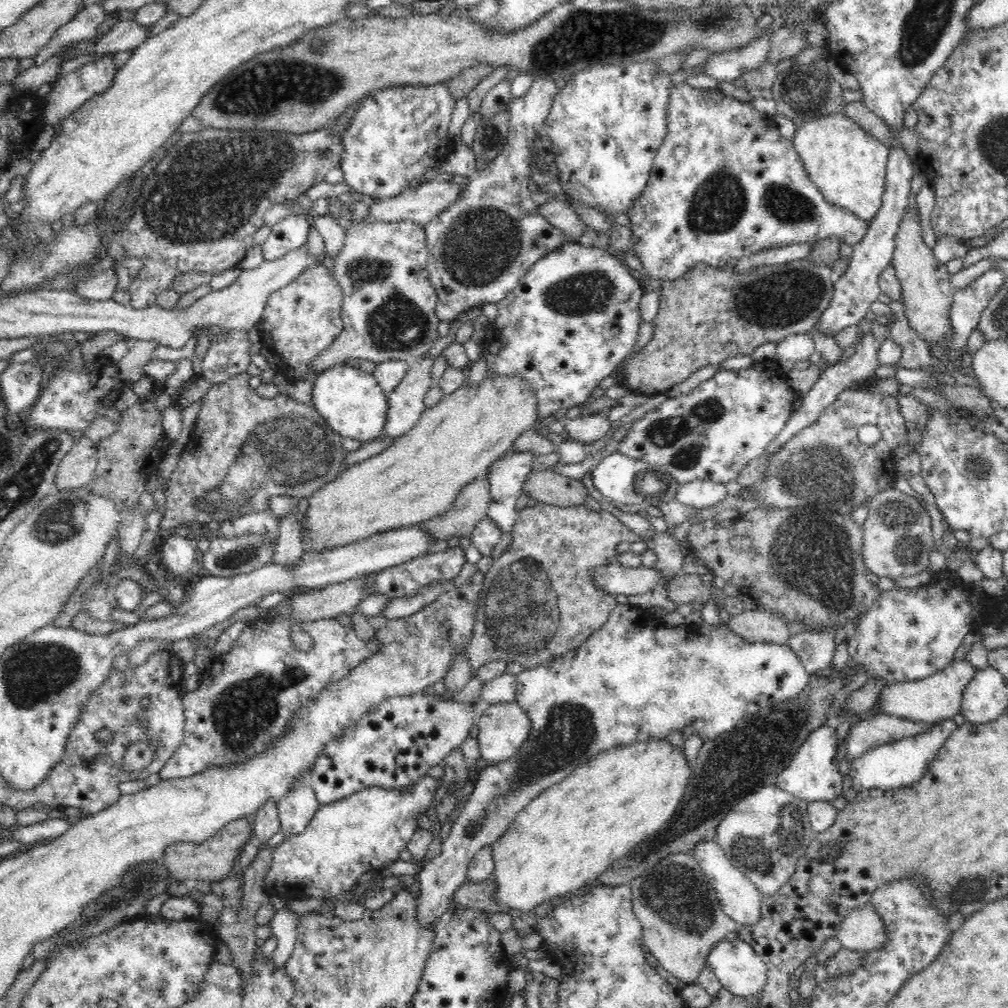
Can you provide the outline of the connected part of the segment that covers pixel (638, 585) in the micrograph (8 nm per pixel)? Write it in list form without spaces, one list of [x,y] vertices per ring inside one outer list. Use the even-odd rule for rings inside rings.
[[[618,563],[596,568],[591,576],[598,587],[614,596],[646,594],[663,581],[663,575],[656,568],[625,568]]]

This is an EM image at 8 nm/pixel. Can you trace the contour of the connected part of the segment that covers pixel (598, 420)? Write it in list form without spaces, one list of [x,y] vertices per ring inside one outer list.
[[[560,412],[555,417],[556,419],[563,417],[561,420],[565,421],[564,430],[567,431],[569,440],[584,445],[602,440],[611,425],[606,412],[585,417],[577,416],[574,412]]]

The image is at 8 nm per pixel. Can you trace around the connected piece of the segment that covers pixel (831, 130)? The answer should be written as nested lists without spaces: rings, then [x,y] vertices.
[[[842,110],[822,117],[822,120],[798,126],[793,143],[804,169],[826,200],[848,209],[869,224],[883,203],[890,148],[867,133]]]

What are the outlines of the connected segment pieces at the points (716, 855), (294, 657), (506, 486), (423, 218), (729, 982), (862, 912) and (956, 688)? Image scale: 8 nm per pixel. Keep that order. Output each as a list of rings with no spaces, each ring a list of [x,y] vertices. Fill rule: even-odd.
[[[704,840],[693,850],[700,868],[704,871],[706,878],[715,888],[722,910],[738,925],[756,924],[760,920],[760,902],[762,896],[756,885],[737,867],[734,866],[723,848],[715,840]]]
[[[291,618],[281,619],[276,621],[270,620],[258,620],[254,622],[250,627],[246,627],[242,634],[236,640],[234,647],[229,650],[226,654],[216,655],[212,664],[208,670],[201,675],[201,682],[195,691],[190,691],[183,696],[182,704],[185,712],[185,729],[184,738],[178,745],[176,752],[164,763],[161,768],[159,776],[162,780],[172,780],[176,778],[188,778],[188,776],[198,775],[198,772],[202,772],[202,769],[206,767],[213,767],[214,765],[231,765],[232,763],[241,763],[248,760],[254,755],[263,753],[270,743],[273,743],[277,736],[282,736],[285,731],[285,726],[288,721],[293,719],[293,716],[299,711],[300,707],[307,705],[310,699],[315,699],[315,696],[328,684],[334,681],[343,679],[349,672],[350,669],[357,667],[363,660],[372,656],[376,651],[379,651],[380,643],[373,638],[370,642],[363,642],[356,636],[354,628],[351,626],[342,625],[336,619],[320,619],[320,620],[300,620],[300,622],[293,622]],[[294,627],[300,628],[300,630],[306,632],[306,634],[312,637],[312,648],[307,651],[300,651],[293,644],[291,635]]]
[[[507,451],[487,473],[491,500],[486,517],[504,534],[511,532],[516,523],[516,502],[536,456],[535,452]]]
[[[432,180],[420,183],[416,188],[409,188],[399,195],[390,198],[375,200],[369,206],[368,216],[363,222],[398,222],[408,220],[423,227],[432,219],[444,212],[454,201],[458,200],[461,193],[461,186],[448,181]]]
[[[736,936],[735,939],[722,939],[718,941],[708,953],[705,964],[710,967],[710,971],[716,975],[720,985],[726,991],[741,996],[753,998],[758,993],[763,993],[767,986],[767,968],[766,963],[754,951],[754,948],[746,941]]]
[[[868,904],[850,911],[836,937],[844,948],[866,954],[879,949],[887,941],[887,929],[881,916]]]
[[[953,660],[942,670],[932,676],[912,682],[902,682],[886,685],[875,707],[870,713],[884,713],[899,716],[912,722],[936,723],[942,719],[952,719],[962,710],[962,698],[964,690],[970,680],[974,678],[977,668],[966,660]]]

